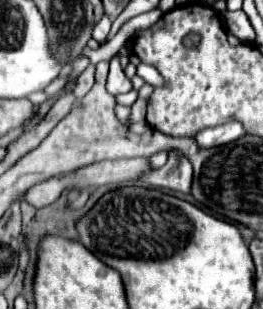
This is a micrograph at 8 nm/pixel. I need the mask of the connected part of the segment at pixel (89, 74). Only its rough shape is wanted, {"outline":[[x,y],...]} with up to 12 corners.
{"outline":[[95,65],[78,77],[76,94],[85,96],[95,82]]}

